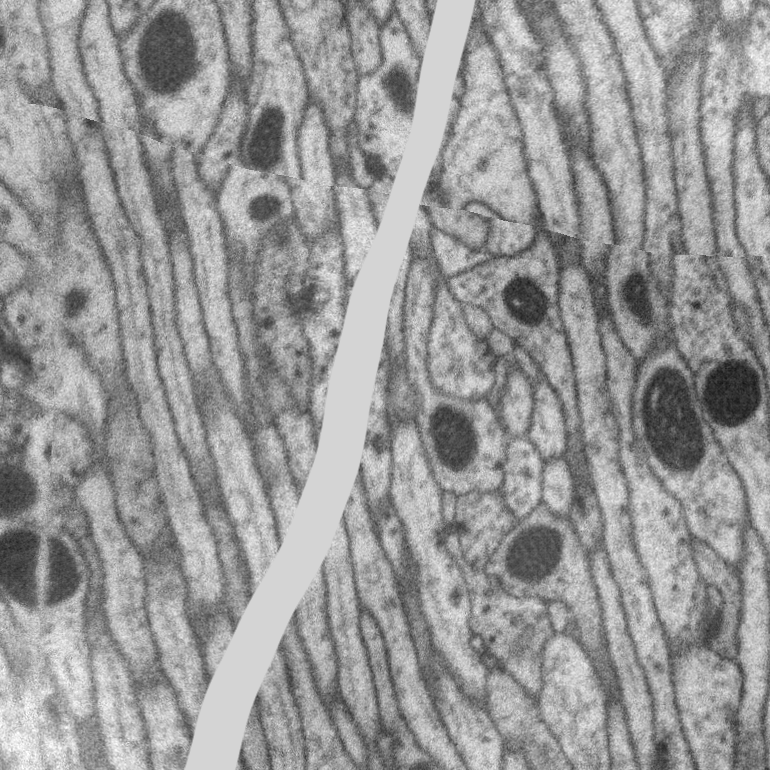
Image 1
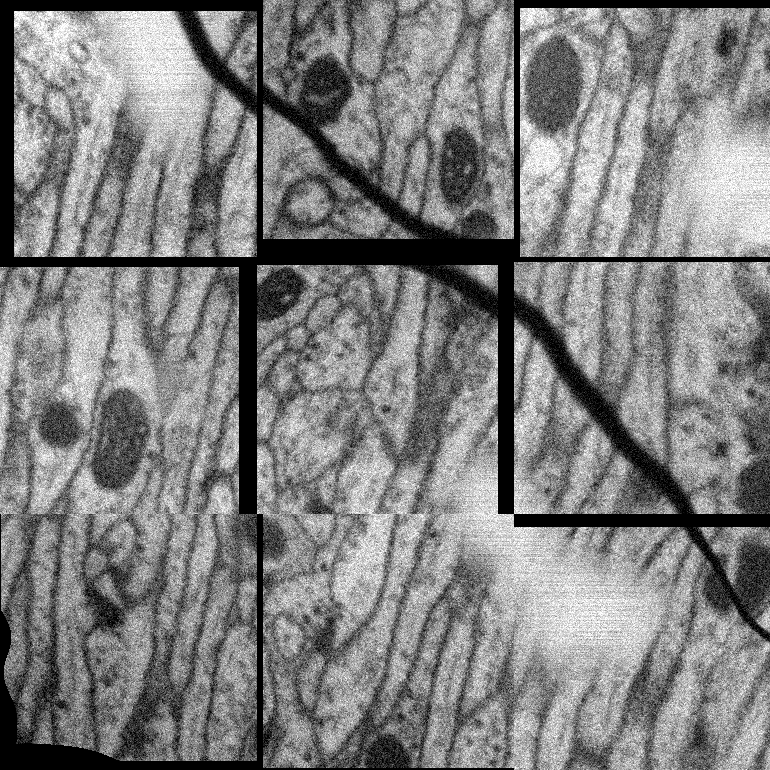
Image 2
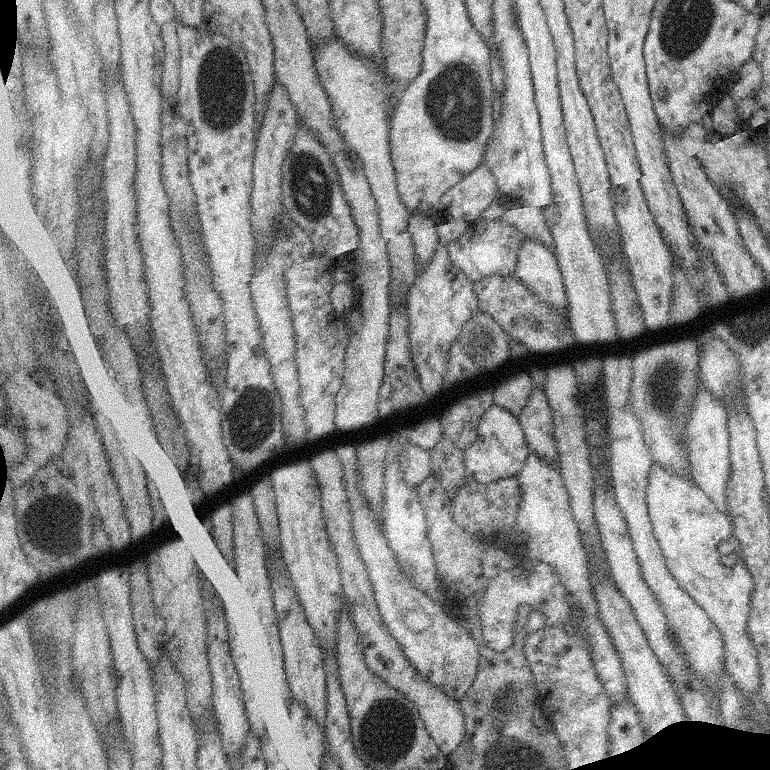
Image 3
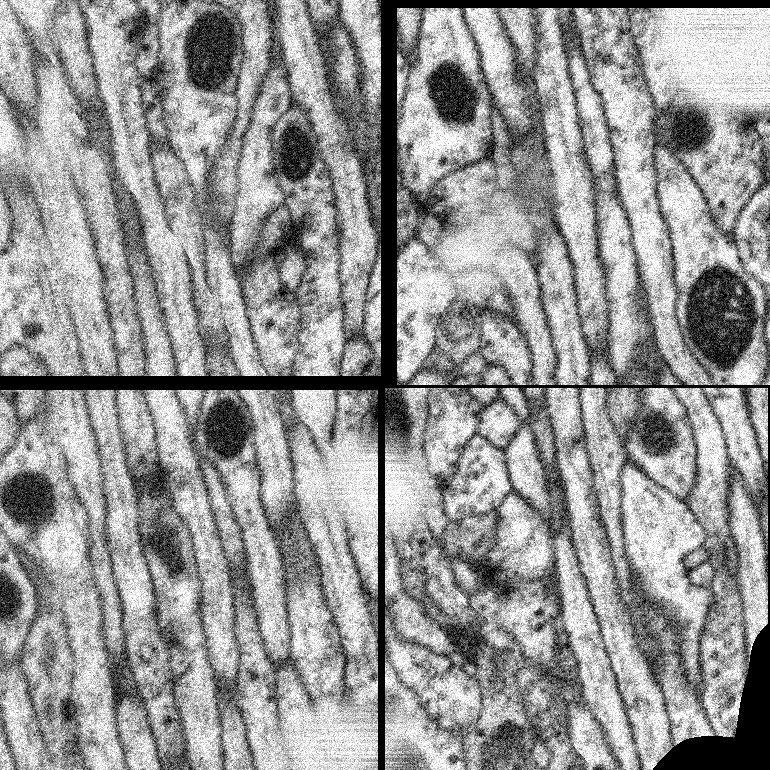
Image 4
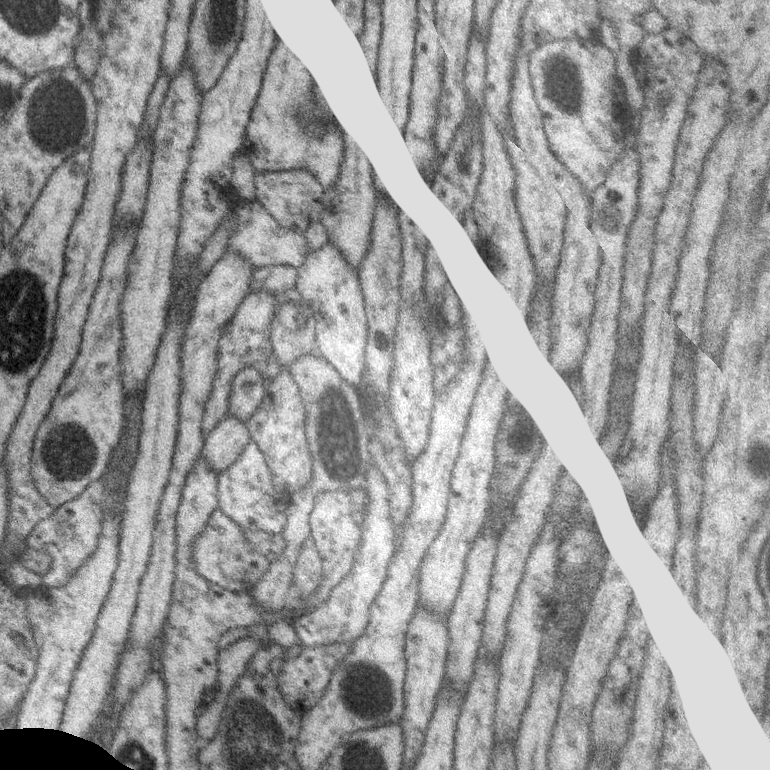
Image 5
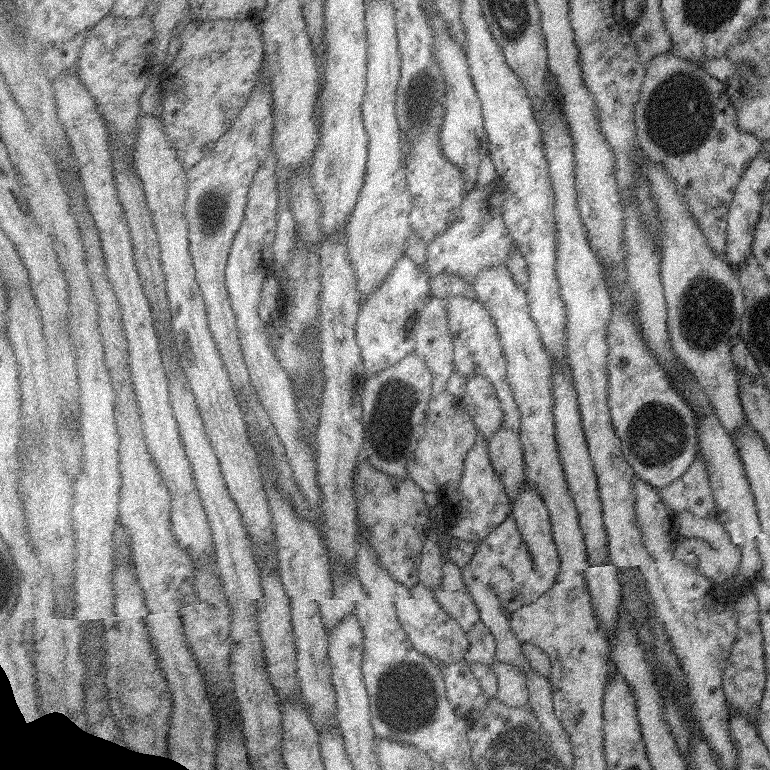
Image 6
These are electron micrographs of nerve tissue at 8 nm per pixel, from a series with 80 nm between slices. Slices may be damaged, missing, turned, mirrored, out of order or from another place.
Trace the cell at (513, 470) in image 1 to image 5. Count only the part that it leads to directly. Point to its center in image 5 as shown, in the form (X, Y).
(244, 493)

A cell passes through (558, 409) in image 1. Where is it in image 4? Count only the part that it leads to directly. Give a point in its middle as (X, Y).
(525, 465)

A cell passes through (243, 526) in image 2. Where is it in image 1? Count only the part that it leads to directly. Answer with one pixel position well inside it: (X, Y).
(542, 558)

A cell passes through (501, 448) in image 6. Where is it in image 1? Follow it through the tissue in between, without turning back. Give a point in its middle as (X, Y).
(518, 402)

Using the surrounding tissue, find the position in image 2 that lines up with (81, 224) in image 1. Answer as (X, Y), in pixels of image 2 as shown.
(672, 243)

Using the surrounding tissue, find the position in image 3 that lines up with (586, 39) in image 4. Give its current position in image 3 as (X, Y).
(574, 45)

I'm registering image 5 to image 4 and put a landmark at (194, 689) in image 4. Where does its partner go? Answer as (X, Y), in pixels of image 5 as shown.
(549, 679)

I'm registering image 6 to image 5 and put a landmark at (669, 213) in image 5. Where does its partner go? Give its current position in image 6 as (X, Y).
(116, 205)

